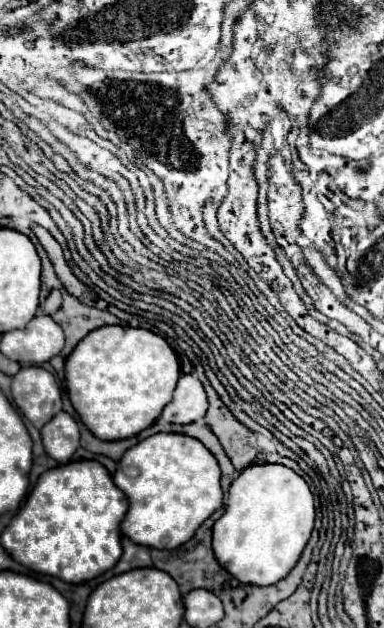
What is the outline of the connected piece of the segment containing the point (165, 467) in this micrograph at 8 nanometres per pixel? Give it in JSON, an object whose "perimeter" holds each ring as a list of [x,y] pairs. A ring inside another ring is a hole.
{"perimeter":[[[168,432],[154,434],[128,448],[114,472],[114,484],[130,502],[122,520],[122,534],[136,544],[168,550],[188,542],[198,526],[222,508],[224,496],[216,456],[192,436]]]}

